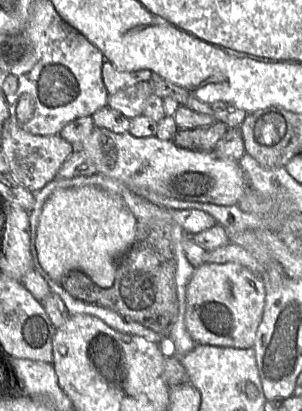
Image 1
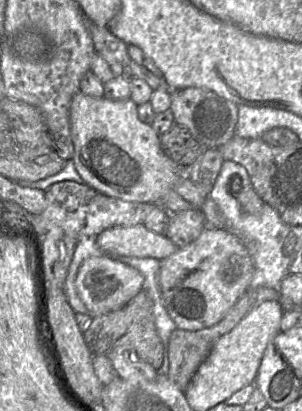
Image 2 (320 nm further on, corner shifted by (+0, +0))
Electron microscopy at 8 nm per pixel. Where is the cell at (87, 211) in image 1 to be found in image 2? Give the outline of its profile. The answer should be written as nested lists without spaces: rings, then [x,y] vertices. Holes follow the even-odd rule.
[[[107,254],[85,259],[75,279],[78,295],[91,316],[122,308],[143,289],[143,283],[142,273]]]

